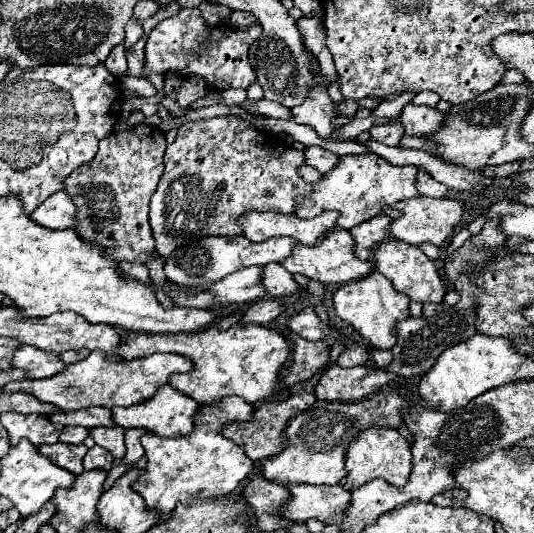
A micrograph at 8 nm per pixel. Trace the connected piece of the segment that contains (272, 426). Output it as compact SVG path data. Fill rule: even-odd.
M314 393L292 395L284 403L278 403L274 399L266 399L266 401L262 401L262 405L254 405L254 413L252 413L250 421L232 421L232 423L226 423L220 433L226 439L230 439L230 441L238 443L240 447L244 447L246 455L250 459L254 459L254 461L272 457L274 453L278 453L284 447L282 437L284 437L284 429L286 429L286 425L288 425L290 419L308 409L315 401L316 396Z

